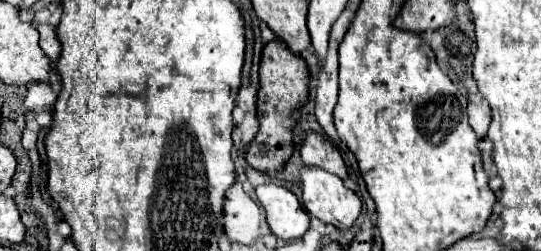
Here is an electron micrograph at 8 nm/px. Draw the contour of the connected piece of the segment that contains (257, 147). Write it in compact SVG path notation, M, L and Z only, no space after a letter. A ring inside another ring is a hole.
M280 39L266 43L260 63L260 95L258 95L258 123L260 129L250 141L246 161L258 171L276 171L292 155L292 127L300 117L300 107L308 97L308 69L300 55L290 53L288 45ZM294 115L294 119L292 119Z

